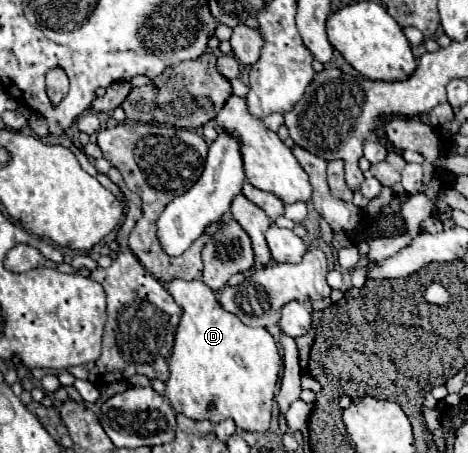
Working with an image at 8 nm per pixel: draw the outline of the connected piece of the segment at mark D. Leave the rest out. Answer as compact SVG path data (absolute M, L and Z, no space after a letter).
M174 279L167 291L182 307L174 349L168 359L170 376L164 391L172 409L196 421L208 419L210 423L220 423L234 419L238 429L266 433L280 373L280 355L274 337L262 327L242 325L238 317L224 313L212 289L198 279Z

